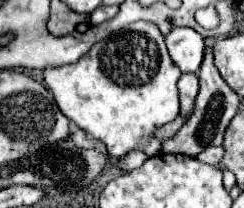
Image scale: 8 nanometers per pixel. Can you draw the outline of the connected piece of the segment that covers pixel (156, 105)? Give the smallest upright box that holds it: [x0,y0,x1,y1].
[43,22,181,160]

